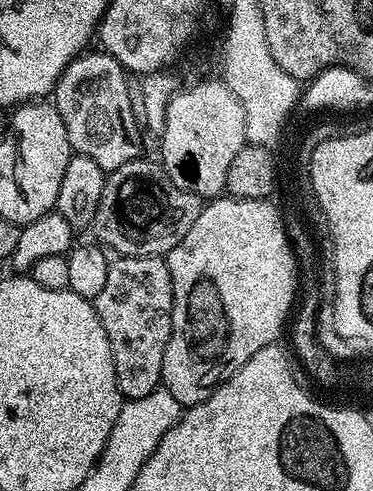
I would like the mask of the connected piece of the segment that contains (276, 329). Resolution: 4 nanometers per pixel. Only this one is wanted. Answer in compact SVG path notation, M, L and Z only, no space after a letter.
M230 195L208 200L200 208L193 227L185 231L185 239L166 254L173 283L173 311L161 385L177 399L180 407L201 403L217 386L245 367L261 347L276 344L283 324L286 326L292 316L297 301L295 250L284 224L284 214L271 203L267 199L258 201Z

